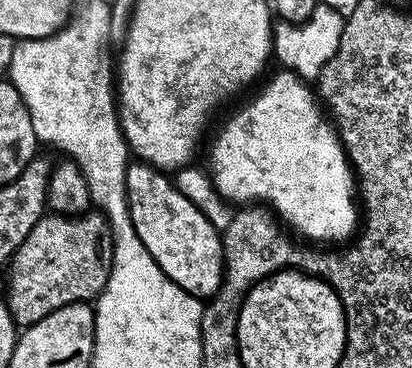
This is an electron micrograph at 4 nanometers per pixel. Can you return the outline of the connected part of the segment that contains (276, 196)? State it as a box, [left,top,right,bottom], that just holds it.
[206,69,358,245]

